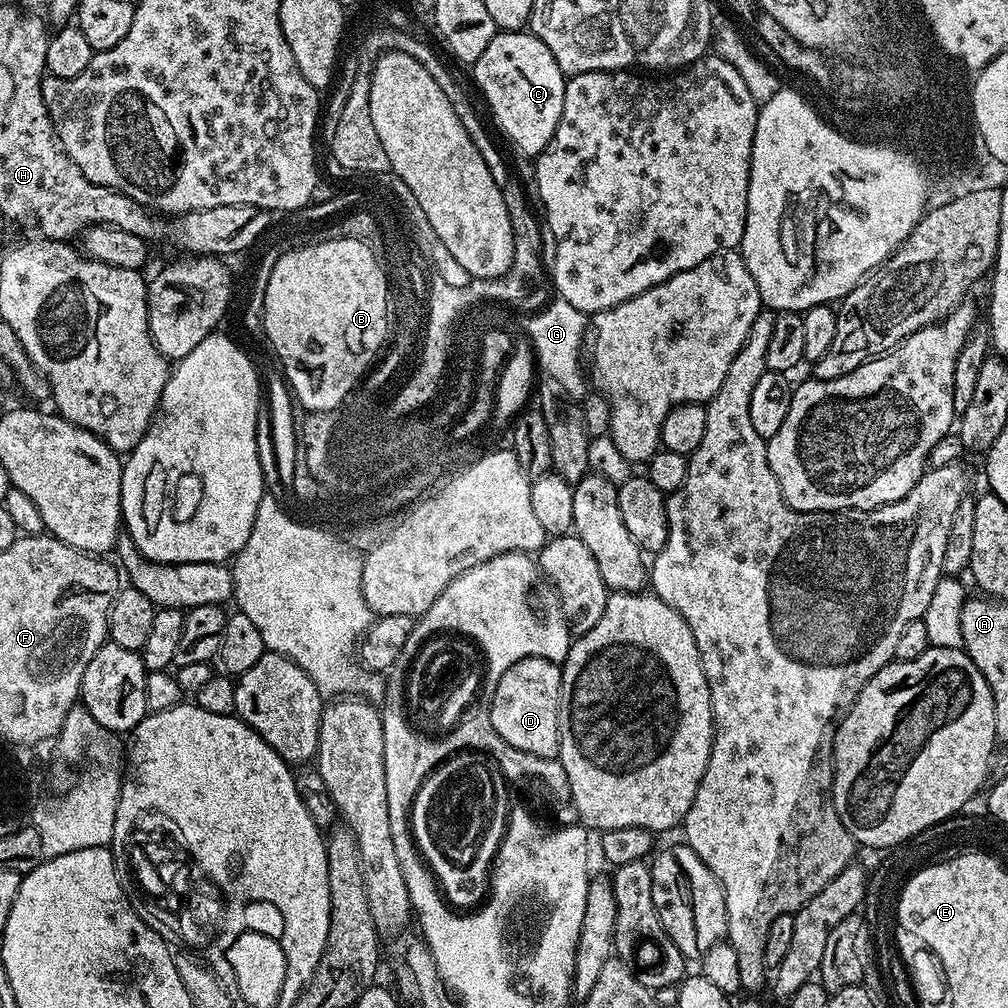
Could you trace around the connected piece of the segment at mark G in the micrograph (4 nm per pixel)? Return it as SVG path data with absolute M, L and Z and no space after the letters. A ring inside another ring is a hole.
M559 298L549 301L541 310L529 317L526 333L532 344L533 354L539 371L544 376L556 382L569 397L582 402L588 394L582 364L584 332L587 328L588 316Z

